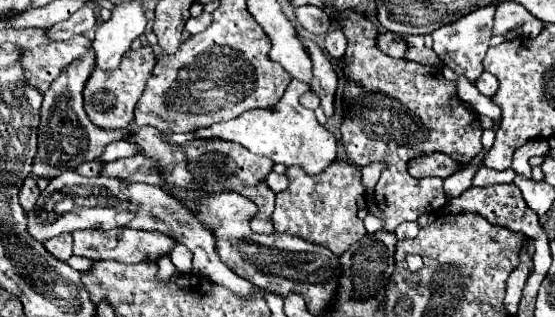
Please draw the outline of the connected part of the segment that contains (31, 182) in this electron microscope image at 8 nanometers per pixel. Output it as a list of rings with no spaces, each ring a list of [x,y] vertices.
[[[28,177],[28,179],[24,181],[24,185],[20,187],[20,195],[18,195],[20,205],[24,207],[24,211],[32,211],[32,207],[36,205],[38,195],[40,195],[40,189],[38,189],[38,185],[36,185],[36,179],[34,179],[34,177]]]

